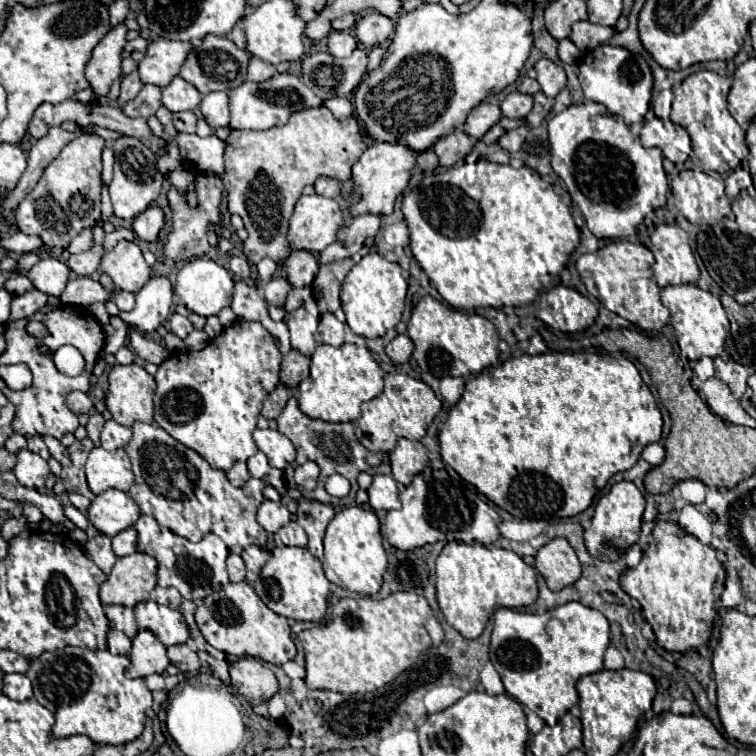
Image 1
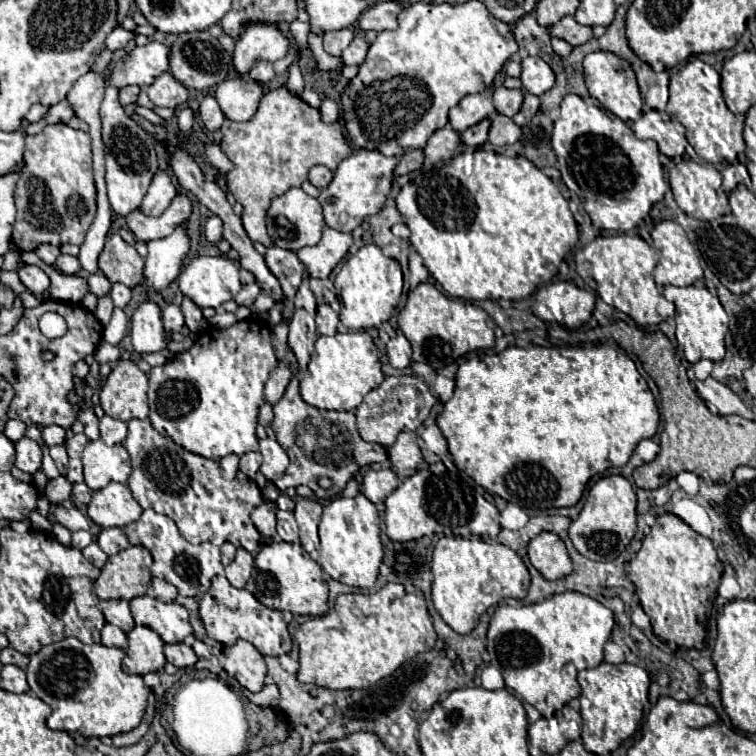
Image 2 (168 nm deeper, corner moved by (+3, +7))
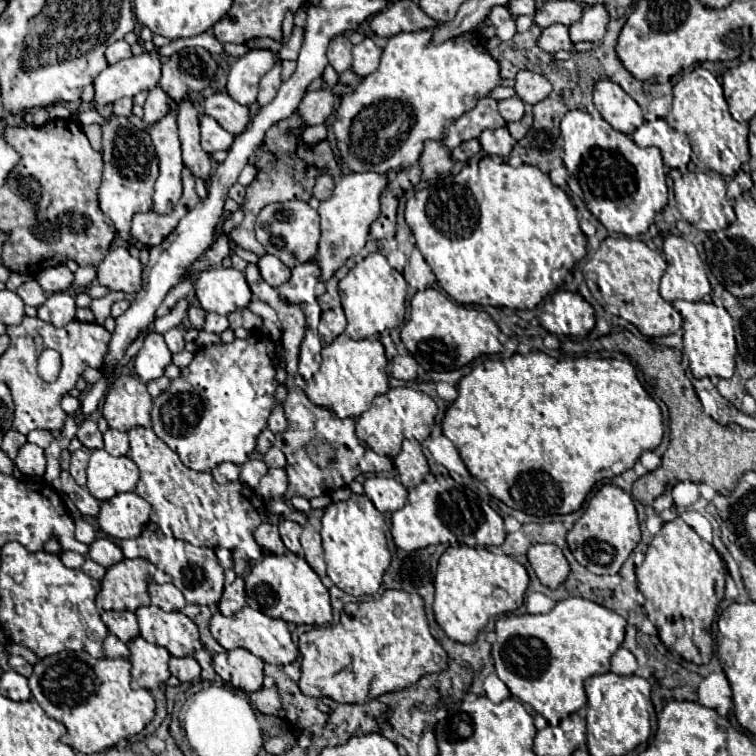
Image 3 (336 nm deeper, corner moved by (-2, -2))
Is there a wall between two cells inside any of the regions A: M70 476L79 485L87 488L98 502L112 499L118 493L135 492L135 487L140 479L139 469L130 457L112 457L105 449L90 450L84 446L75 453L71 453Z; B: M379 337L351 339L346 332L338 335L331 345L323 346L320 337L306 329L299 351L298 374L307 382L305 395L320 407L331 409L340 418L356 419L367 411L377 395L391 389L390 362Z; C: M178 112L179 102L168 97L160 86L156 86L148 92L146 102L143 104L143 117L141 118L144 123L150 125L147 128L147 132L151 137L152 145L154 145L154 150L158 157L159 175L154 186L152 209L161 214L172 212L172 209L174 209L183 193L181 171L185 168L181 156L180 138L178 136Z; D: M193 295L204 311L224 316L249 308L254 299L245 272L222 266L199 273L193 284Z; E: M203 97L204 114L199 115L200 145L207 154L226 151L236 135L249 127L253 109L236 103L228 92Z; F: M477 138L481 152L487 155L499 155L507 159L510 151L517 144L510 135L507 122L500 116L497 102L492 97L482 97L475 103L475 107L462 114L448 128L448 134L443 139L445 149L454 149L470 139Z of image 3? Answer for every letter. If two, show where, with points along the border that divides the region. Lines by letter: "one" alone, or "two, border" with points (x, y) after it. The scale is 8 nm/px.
A: two, border (91, 450), (85, 469), (87, 487)
B: two, border (323, 346), (320, 352), (319, 367), (311, 379), (306, 381)
C: two, border (170, 98), (165, 113), (150, 125)
D: one
E: two, border (204, 114), (210, 116), (223, 128), (235, 135)
F: two, border (506, 126), (485, 128), (476, 137)

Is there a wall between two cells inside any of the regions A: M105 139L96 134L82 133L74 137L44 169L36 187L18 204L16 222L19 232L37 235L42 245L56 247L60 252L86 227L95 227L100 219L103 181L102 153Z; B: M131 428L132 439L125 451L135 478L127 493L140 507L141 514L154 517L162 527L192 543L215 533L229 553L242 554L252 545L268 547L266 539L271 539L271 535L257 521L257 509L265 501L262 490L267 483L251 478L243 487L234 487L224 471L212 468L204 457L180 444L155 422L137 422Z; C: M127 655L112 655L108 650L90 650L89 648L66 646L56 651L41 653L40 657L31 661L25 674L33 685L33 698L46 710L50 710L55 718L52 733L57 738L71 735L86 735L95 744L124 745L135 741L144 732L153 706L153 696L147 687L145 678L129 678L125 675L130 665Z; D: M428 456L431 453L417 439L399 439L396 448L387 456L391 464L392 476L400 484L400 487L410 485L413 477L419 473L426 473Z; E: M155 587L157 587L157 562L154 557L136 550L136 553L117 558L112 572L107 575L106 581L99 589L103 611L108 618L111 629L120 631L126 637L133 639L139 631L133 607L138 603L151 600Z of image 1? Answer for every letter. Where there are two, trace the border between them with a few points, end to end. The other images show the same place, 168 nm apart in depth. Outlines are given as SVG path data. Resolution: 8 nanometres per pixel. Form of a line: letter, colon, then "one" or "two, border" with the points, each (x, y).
A: one
B: one
C: one
D: one
E: two, border (103, 605), (123, 604), (132, 608)

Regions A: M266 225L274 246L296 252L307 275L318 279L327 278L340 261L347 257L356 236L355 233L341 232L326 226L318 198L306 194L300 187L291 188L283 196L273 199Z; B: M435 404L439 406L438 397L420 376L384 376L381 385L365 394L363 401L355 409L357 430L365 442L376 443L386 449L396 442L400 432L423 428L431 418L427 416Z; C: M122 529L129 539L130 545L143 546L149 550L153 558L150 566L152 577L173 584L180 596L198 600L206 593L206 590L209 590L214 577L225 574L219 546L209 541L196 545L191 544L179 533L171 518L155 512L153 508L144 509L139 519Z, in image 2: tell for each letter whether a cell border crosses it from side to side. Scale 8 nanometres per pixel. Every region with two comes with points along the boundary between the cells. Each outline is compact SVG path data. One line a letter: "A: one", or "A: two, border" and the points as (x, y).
A: two, border (326, 226), (322, 230), (320, 239), (314, 245), (305, 245), (295, 251)
B: one
C: one

